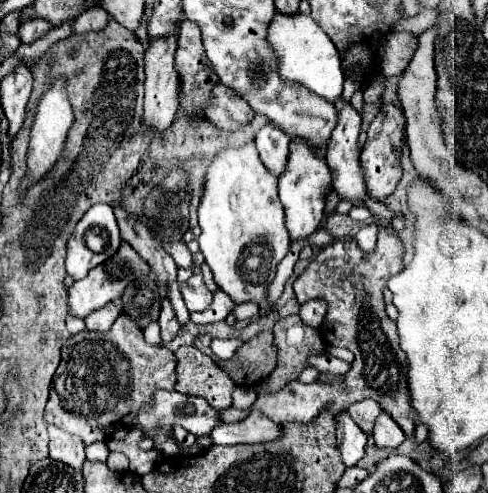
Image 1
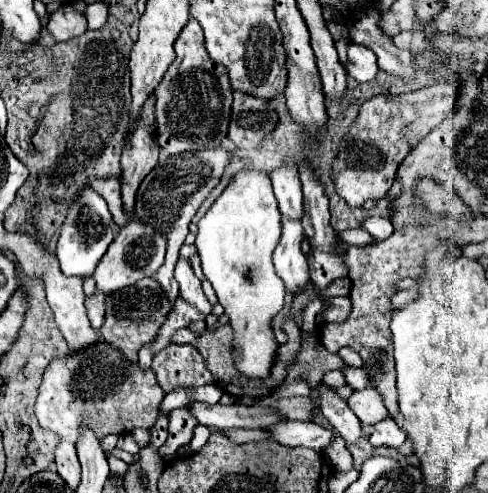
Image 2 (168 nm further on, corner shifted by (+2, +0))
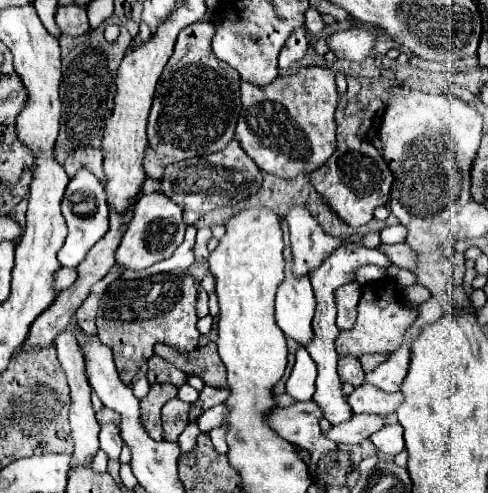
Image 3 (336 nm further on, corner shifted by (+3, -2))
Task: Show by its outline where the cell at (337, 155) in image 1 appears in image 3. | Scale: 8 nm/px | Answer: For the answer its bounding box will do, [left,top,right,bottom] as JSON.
[304,9,324,33]

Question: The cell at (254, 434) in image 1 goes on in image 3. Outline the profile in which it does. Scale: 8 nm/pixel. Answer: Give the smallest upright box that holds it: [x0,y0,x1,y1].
[326,415,390,445]

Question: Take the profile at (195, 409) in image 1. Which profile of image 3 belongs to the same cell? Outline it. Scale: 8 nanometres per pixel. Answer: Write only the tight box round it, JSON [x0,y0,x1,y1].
[268,401,337,475]

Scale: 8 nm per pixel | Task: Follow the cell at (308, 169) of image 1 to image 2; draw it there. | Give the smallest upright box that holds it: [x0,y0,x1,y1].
[273,217,309,293]

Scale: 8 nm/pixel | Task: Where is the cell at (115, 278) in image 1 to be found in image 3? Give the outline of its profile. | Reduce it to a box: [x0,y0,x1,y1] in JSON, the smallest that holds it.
[116,191,186,271]

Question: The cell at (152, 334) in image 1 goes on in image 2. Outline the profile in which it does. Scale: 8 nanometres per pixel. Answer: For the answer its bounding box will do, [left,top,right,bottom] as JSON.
[139,343,153,369]

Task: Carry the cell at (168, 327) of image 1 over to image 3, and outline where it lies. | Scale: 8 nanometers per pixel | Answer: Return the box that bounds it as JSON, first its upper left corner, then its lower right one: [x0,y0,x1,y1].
[160,139,262,225]

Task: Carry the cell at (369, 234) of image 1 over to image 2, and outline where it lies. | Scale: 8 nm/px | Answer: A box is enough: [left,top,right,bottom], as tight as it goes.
[361,217,393,241]

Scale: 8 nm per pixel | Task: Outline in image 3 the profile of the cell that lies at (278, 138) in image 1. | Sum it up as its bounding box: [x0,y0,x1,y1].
[286,205,364,279]

